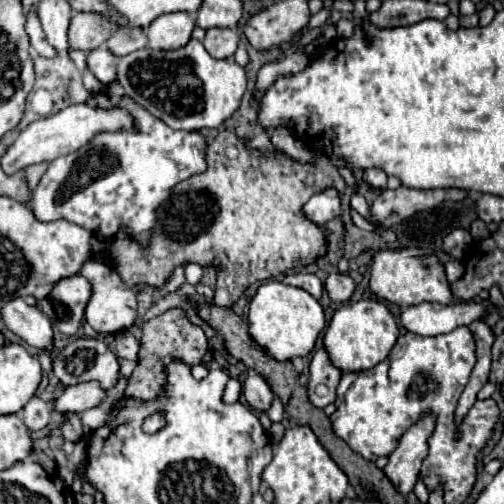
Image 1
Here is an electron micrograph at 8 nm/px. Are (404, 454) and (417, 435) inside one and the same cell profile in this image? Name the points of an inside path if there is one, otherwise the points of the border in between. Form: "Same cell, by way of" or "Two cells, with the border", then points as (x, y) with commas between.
Same cell, by way of (417, 449)

